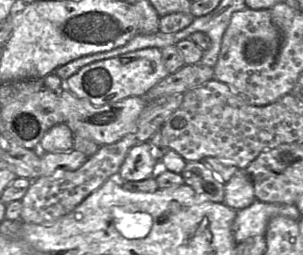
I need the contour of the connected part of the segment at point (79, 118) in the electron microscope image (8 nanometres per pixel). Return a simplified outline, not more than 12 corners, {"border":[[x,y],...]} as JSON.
{"border":[[68,89],[59,97],[73,135],[99,146],[128,134],[147,104],[128,97],[95,106]]}

